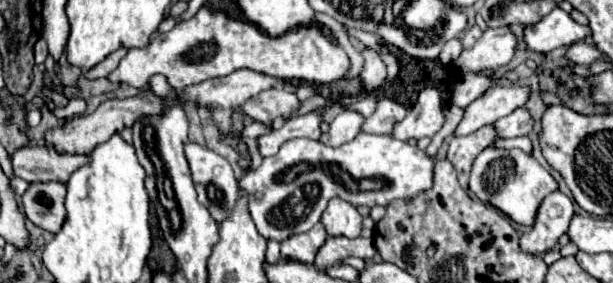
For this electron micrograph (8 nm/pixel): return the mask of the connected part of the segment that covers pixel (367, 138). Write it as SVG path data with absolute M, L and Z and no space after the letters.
M360 132L352 142L346 142L338 148L326 146L318 140L308 140L308 138L296 138L286 142L276 156L264 158L262 166L248 172L238 184L246 190L248 194L248 204L250 204L250 214L252 220L256 222L256 230L266 238L266 240L286 240L294 234L308 232L314 224L320 222L322 212L326 210L328 202L332 198L342 198L350 202L352 206L388 206L394 200L412 200L416 194L430 190L432 188L432 170L434 170L434 156L428 156L424 150L418 146L410 146L408 142L396 140L388 134L364 134Z

